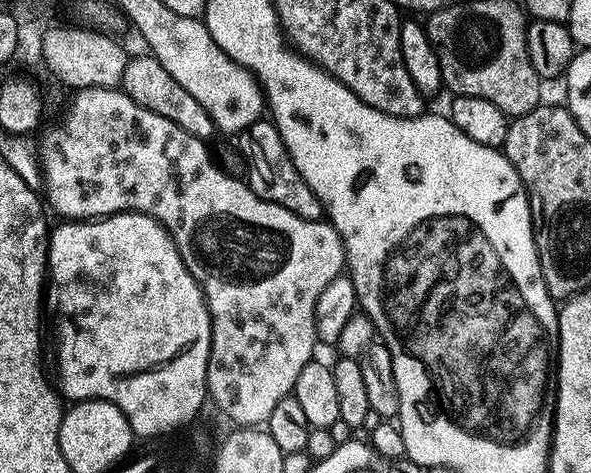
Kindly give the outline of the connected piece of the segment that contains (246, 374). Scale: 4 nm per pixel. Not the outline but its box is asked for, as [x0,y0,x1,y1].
[36,86,346,428]

